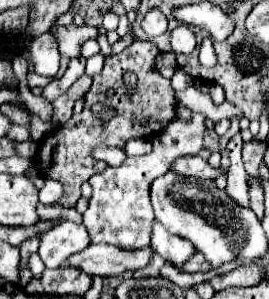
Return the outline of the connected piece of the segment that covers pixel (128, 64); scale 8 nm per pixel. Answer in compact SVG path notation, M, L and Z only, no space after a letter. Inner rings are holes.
M135 39L123 53L107 57L103 71L95 77L107 79L107 89L115 89L115 99L103 97L97 87L93 87L87 95L91 95L91 103L101 103L105 107L111 107L115 111L115 115L109 121L101 121L91 113L91 109L85 109L73 125L71 125L71 121L67 121L65 127L59 127L57 131L49 133L43 139L43 143L39 147L39 155L37 155L39 161L37 163L39 163L39 171L43 173L45 179L55 179L55 181L63 183L63 195L59 197L57 205L75 207L79 193L81 193L81 185L93 173L101 173L107 167L107 163L95 161L91 157L91 149L95 145L105 141L105 145L109 145L109 147L123 147L127 143L127 139L143 137L143 135L155 135L155 133L163 131L163 127L167 127L177 117L175 115L177 99L173 95L171 81L161 77L155 69L157 53L159 53L159 49L155 43ZM127 71L137 75L135 89L127 89L127 85L123 81L123 75Z

